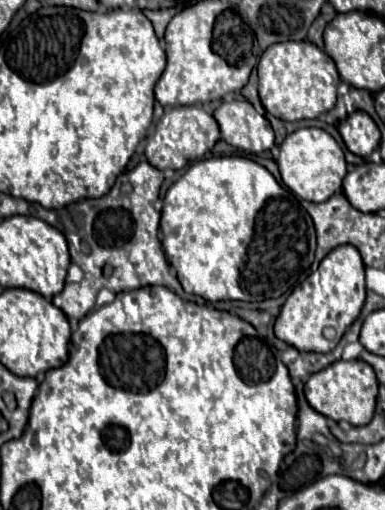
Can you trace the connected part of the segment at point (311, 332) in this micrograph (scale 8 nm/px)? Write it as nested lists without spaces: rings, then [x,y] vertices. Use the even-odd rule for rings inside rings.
[[[339,245],[333,249],[319,265],[319,269],[310,274],[304,281],[293,289],[287,297],[281,313],[275,321],[277,339],[293,345],[299,351],[327,353],[341,339],[343,331],[357,319],[361,307],[365,303],[365,267],[359,257],[359,251],[353,245]],[[325,327],[337,333],[335,341],[327,341],[323,337]]]

